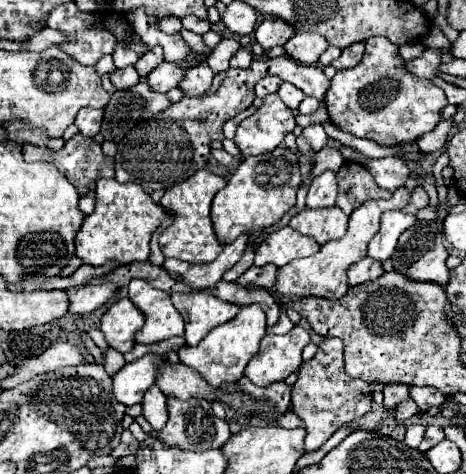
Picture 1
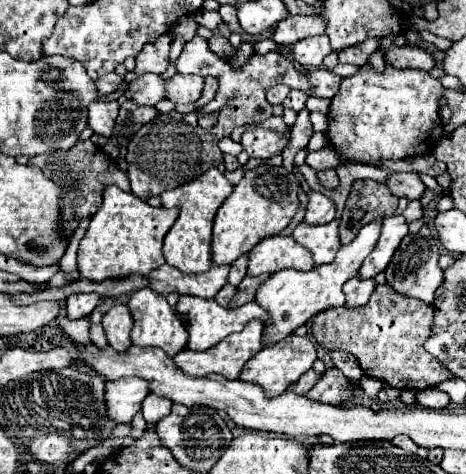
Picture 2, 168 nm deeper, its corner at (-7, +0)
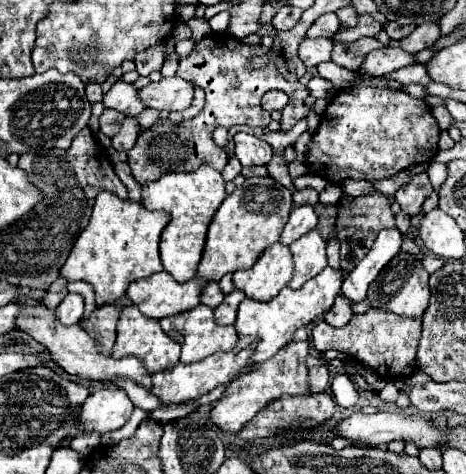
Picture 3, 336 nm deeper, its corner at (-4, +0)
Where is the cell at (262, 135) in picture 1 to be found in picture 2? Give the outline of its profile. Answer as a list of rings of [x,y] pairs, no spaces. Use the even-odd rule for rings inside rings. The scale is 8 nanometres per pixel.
[[[261,127],[247,129],[241,137],[243,149],[247,151],[249,157],[255,157],[255,159],[267,159],[273,155],[281,155],[287,141],[289,141],[289,137],[283,137],[277,131],[269,131],[269,129],[261,129]]]

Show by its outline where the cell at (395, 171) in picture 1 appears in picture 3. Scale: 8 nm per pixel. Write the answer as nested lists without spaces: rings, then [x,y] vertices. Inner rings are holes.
[[[420,173],[420,175],[414,175],[406,185],[402,185],[394,197],[396,201],[400,203],[402,211],[408,213],[408,215],[418,215],[422,211],[422,203],[424,199],[432,193],[432,185],[428,181],[428,175],[426,173]]]

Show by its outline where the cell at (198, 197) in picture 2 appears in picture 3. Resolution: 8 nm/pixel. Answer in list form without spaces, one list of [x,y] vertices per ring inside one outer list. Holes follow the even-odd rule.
[[[200,167],[192,173],[168,173],[160,177],[158,181],[146,183],[142,187],[142,199],[144,199],[146,209],[168,211],[172,217],[172,221],[166,225],[166,229],[161,234],[159,244],[164,269],[178,283],[194,279],[198,263],[202,259],[208,225],[216,209],[220,207],[220,203],[226,199],[222,175],[212,167]]]

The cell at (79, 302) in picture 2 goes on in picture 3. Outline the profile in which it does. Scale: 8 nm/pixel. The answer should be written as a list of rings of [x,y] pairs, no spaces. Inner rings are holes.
[[[68,293],[64,297],[64,301],[56,309],[56,317],[64,325],[78,323],[82,319],[82,313],[84,313],[84,299],[80,295],[76,295],[76,293]]]

